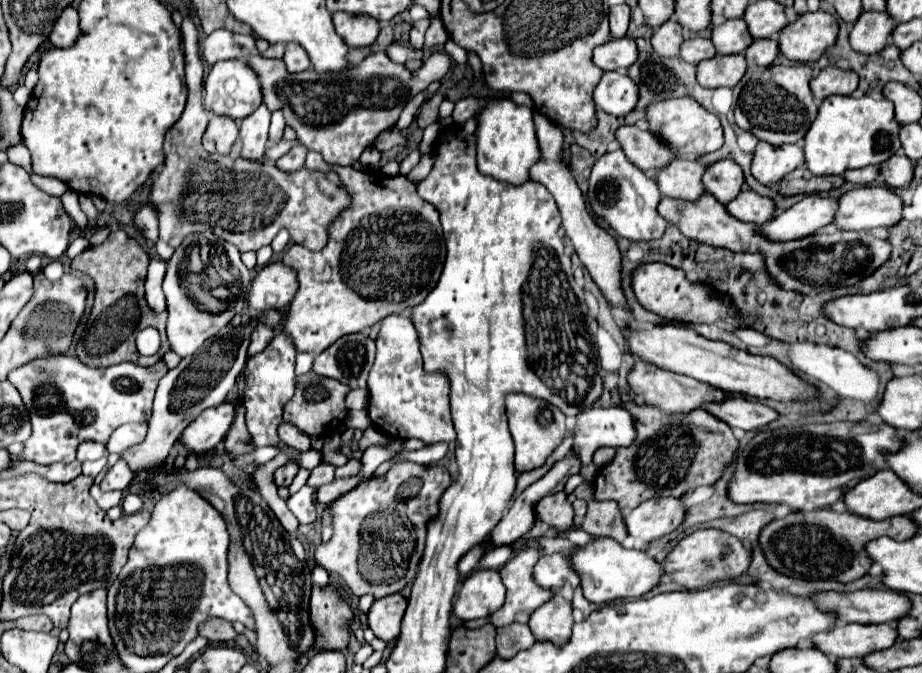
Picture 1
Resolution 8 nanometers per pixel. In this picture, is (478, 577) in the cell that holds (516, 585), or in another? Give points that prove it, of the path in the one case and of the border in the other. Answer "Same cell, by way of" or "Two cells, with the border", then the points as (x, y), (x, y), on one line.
Two cells, with the border (464, 623), (469, 620), (473, 621), (492, 616), (503, 606), (506, 598), (506, 588), (501, 582), (499, 571)

